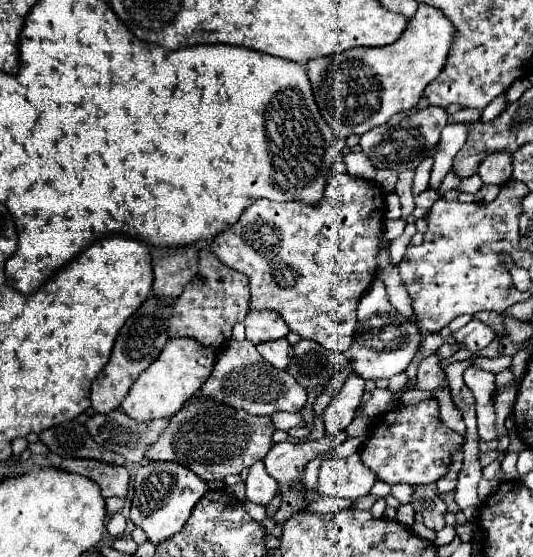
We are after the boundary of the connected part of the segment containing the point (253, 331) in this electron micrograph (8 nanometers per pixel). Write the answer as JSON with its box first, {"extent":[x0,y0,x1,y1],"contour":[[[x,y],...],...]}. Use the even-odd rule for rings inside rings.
{"extent":[244,309,290,345],"contour":[[[250,309],[244,319],[244,325],[246,325],[246,339],[252,341],[254,345],[280,339],[290,333],[280,313],[274,313],[272,309]]]}

